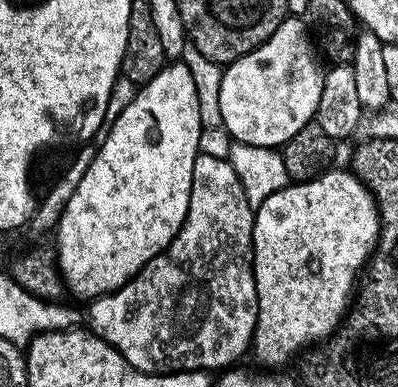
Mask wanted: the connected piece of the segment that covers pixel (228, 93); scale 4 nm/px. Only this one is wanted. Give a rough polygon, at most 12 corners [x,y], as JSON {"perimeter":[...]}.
{"perimeter":[[302,18],[221,69],[220,124],[277,149],[317,117]]}

